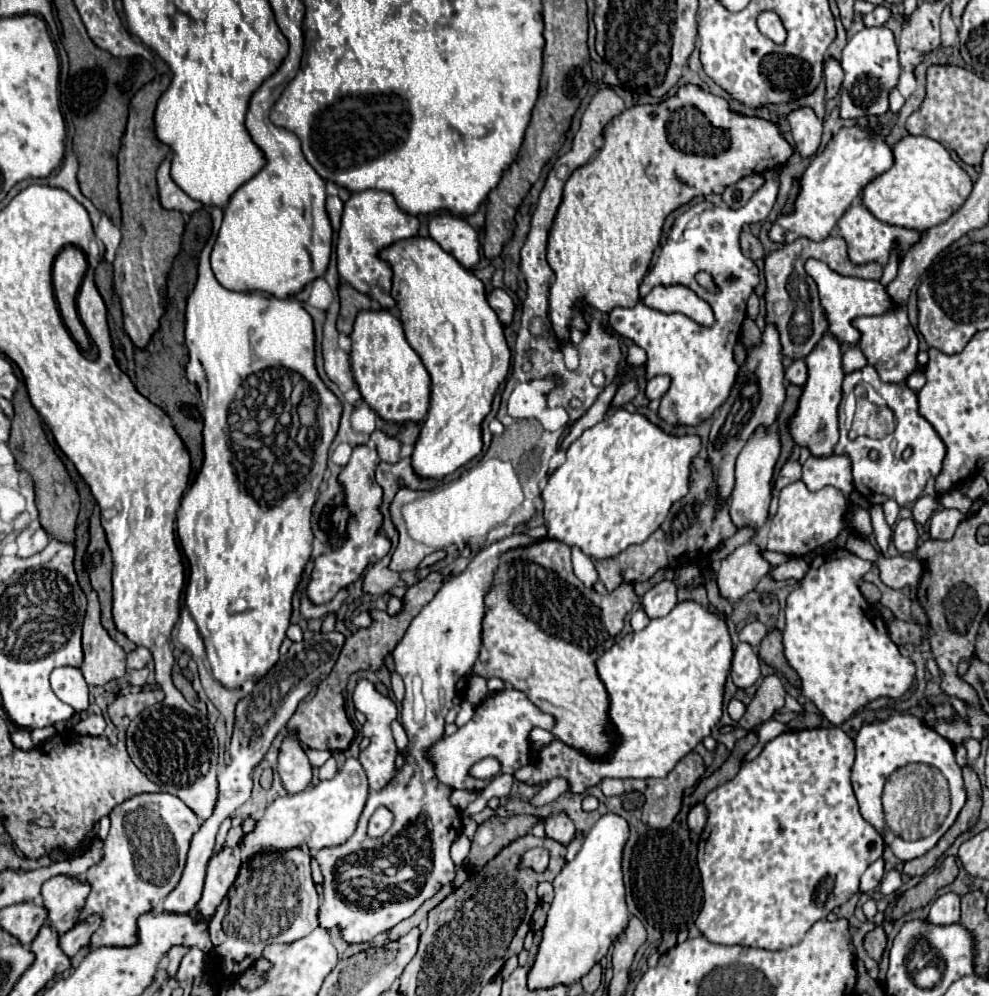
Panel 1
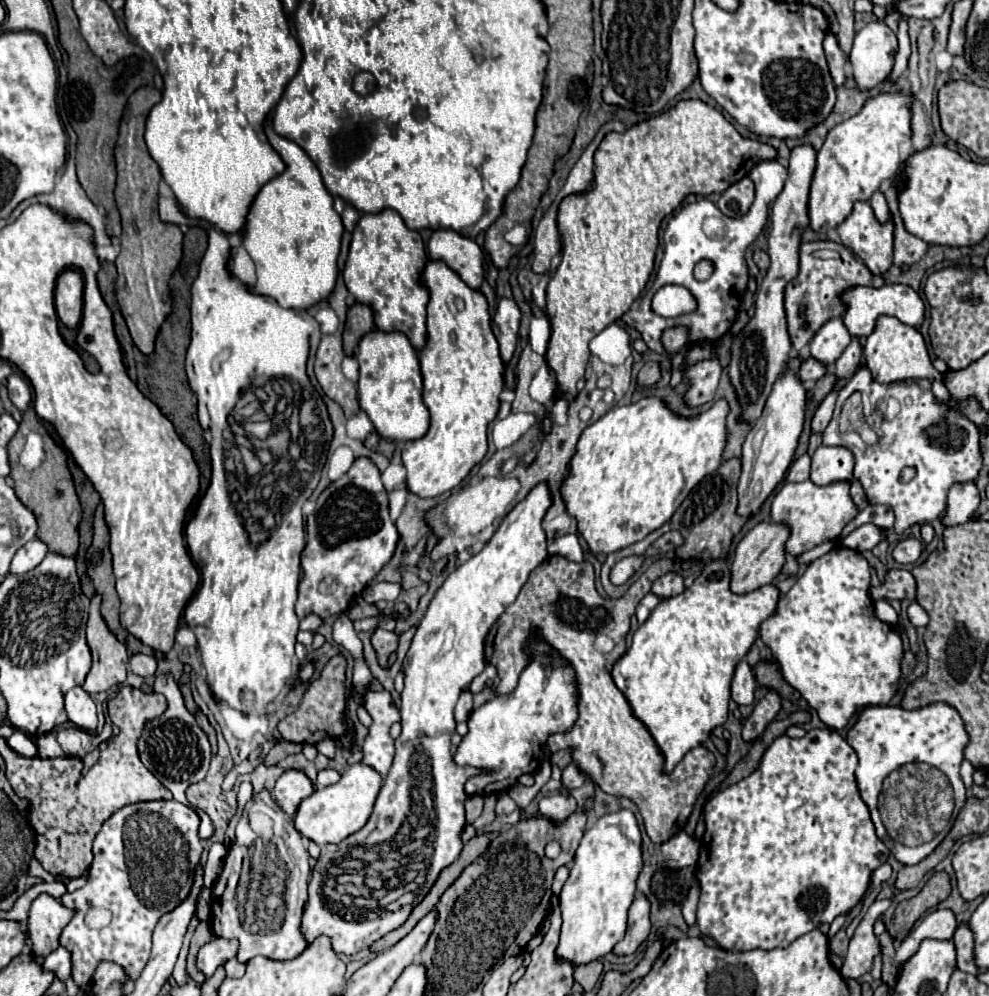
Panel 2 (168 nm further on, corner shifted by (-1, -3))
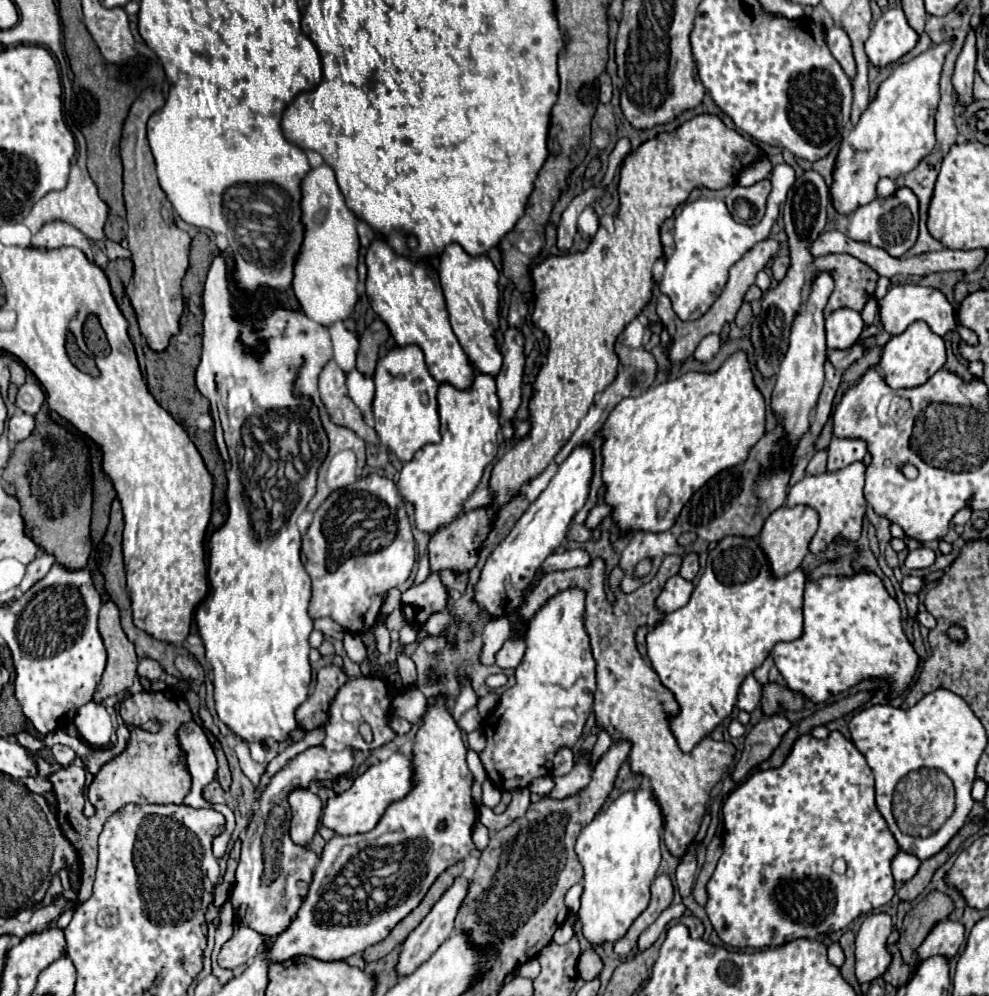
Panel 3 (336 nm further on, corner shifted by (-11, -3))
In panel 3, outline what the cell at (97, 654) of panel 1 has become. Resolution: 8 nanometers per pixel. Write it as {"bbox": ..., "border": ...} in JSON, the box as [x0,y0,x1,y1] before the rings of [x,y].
{"bbox":[94,601,138,703],"border":[[[114,601],[102,603],[98,631],[102,635],[106,651],[108,651],[108,665],[106,665],[102,681],[94,693],[94,701],[102,703],[104,699],[118,695],[120,691],[132,687],[138,661],[136,661],[136,653],[134,653],[134,643],[128,641],[124,629],[120,627],[118,607],[114,605]]]}

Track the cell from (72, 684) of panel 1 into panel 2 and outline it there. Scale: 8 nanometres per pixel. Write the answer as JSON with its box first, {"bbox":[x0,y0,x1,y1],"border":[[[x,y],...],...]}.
{"bbox":[66,687,96,731],"border":[[[74,687],[70,689],[70,693],[66,693],[66,713],[76,727],[84,731],[96,731],[96,705],[82,687]]]}

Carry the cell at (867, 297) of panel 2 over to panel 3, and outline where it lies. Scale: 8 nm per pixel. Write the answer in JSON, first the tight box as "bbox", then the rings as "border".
{"bbox":[878,285,956,335],"border":[[[894,285],[888,289],[888,293],[878,299],[878,311],[880,311],[880,323],[886,333],[898,335],[902,333],[910,323],[914,321],[924,321],[936,335],[944,335],[946,331],[956,327],[954,319],[954,309],[948,303],[948,299],[932,287],[922,287],[922,285]]]}

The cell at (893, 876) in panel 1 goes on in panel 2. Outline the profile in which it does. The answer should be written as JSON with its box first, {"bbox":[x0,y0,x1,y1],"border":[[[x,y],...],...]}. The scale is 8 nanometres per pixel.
{"bbox":[842,899,890,979],"border":[[[876,899],[870,909],[866,911],[866,915],[862,917],[860,925],[856,927],[850,945],[848,945],[848,955],[844,959],[842,965],[842,977],[850,977],[850,979],[858,979],[860,975],[868,973],[872,969],[874,957],[880,955],[880,943],[878,937],[874,935],[874,923],[876,919],[882,917],[882,913],[890,907],[890,901],[880,901]]]}

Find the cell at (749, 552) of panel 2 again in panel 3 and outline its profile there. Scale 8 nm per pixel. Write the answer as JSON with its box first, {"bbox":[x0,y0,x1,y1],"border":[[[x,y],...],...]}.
{"bbox":[760,505,818,577],"border":[[[804,505],[780,507],[764,521],[764,527],[760,531],[760,549],[764,549],[764,555],[768,557],[768,565],[774,577],[784,577],[800,567],[816,529],[818,529],[818,513]]]}

